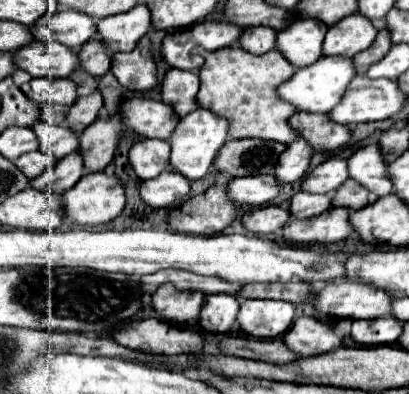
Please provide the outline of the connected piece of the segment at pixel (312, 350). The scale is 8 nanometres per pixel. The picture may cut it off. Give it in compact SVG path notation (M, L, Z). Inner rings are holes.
M310 316L296 318L292 324L292 330L288 330L282 336L282 340L286 342L286 346L290 350L302 354L304 358L328 354L328 352L344 346L342 338L334 332L334 328L330 324L324 324Z

